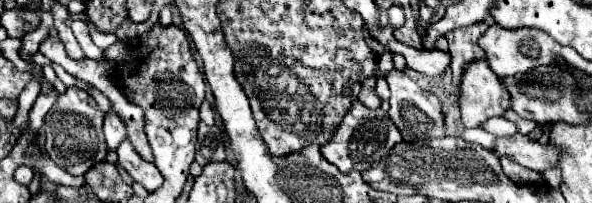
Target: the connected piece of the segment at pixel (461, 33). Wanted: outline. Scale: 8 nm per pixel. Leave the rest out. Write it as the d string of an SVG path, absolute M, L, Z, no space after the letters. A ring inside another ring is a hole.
M481 21L469 27L461 27L447 35L449 41L449 55L451 55L451 71L453 71L453 85L461 87L461 77L465 67L473 61L483 61L485 51L479 47L479 37L487 29L489 21Z

